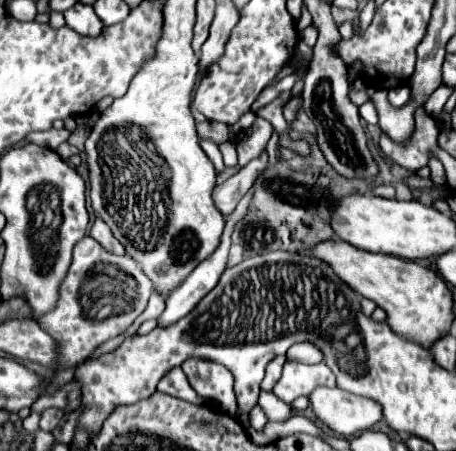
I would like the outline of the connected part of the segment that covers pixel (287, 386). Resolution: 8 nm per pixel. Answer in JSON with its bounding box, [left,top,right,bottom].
[272,362,336,404]

